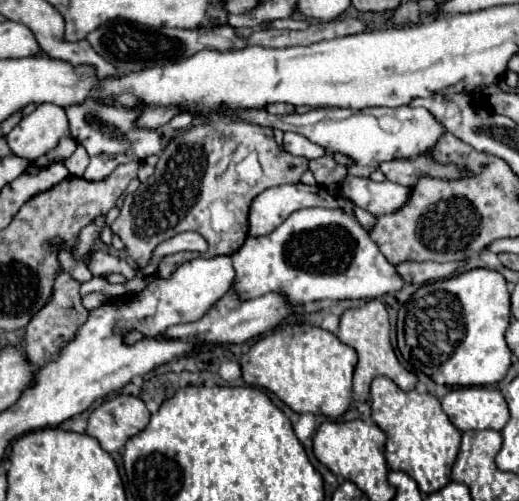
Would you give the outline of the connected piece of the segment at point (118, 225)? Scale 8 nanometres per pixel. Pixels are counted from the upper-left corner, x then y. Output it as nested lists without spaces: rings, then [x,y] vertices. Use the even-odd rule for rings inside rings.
[[[215,118],[209,120],[201,126],[189,128],[185,134],[179,138],[171,140],[167,148],[161,152],[157,168],[151,178],[147,178],[133,198],[129,200],[129,208],[121,210],[117,220],[111,224],[111,232],[117,234],[129,256],[137,262],[139,270],[145,270],[153,258],[153,250],[187,230],[199,232],[207,244],[209,250],[199,254],[199,252],[177,252],[171,256],[161,258],[157,274],[161,278],[167,278],[179,264],[193,260],[197,256],[213,258],[221,254],[235,254],[249,232],[247,226],[247,214],[249,206],[255,196],[259,196],[263,190],[281,186],[281,184],[297,184],[301,174],[307,170],[307,158],[297,158],[297,156],[287,156],[287,154],[277,154],[277,144],[271,128],[263,128],[257,124],[247,124],[241,120],[229,120],[229,118]],[[251,152],[257,154],[259,166],[263,170],[261,178],[255,184],[249,184],[245,180],[237,180],[235,166],[245,160]],[[217,200],[223,200],[233,212],[235,222],[227,232],[217,232],[211,226],[211,214],[209,206]]]

